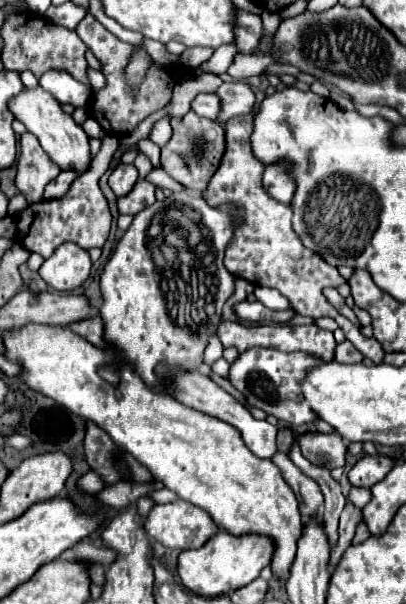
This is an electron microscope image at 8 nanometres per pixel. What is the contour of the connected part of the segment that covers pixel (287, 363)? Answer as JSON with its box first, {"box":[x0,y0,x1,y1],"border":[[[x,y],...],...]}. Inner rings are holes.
{"box":[229,349,323,427],"border":[[[251,349],[239,355],[239,359],[231,365],[229,381],[237,391],[241,391],[249,405],[263,409],[267,415],[275,417],[277,421],[291,423],[295,427],[299,425],[313,425],[319,421],[315,411],[309,407],[309,403],[303,399],[299,391],[299,383],[305,379],[307,371],[313,367],[323,365],[323,359],[317,359],[311,353],[295,351],[295,353],[281,353],[275,349]]]}

